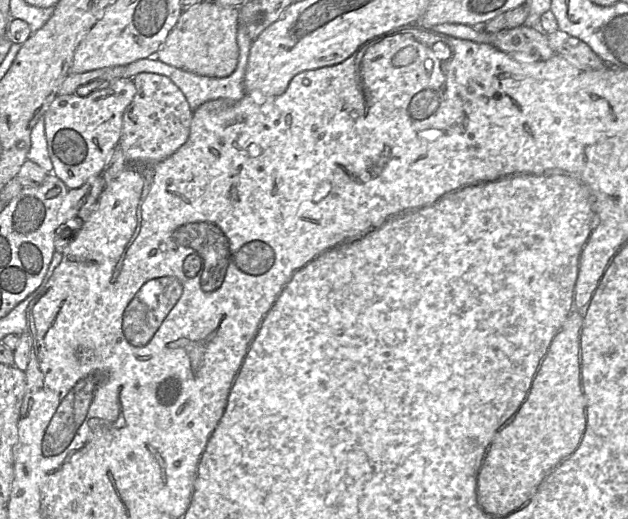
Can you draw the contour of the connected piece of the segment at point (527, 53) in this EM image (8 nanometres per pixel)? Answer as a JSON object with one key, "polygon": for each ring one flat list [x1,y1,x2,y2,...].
{"polygon":[[524,24,493,33,491,44,497,49,524,61,544,61,555,54,548,43,546,33,538,27]]}

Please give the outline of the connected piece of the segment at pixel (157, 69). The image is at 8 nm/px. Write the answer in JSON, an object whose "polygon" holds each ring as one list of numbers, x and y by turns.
{"polygon":[[238,24,238,33,237,33,237,44,239,47,239,58,235,70,227,77,223,78,213,78,197,75,192,72,188,72,174,66,165,64,155,57,149,57,144,59,136,60,125,66,125,75,122,78,132,79,139,73,148,72,148,73,157,73,168,77,183,93,186,98,190,108,194,111,201,104,215,99,225,99,229,101,239,101,245,96,245,90,243,87,244,75,248,63,248,57,250,53,250,48,253,40,248,36,244,26]]}

